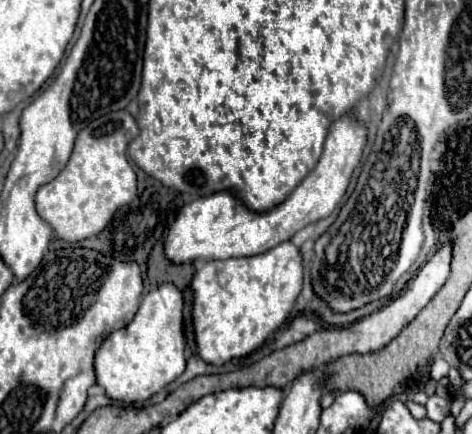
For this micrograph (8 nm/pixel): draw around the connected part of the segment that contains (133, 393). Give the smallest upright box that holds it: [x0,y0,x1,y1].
[96,284,184,404]

